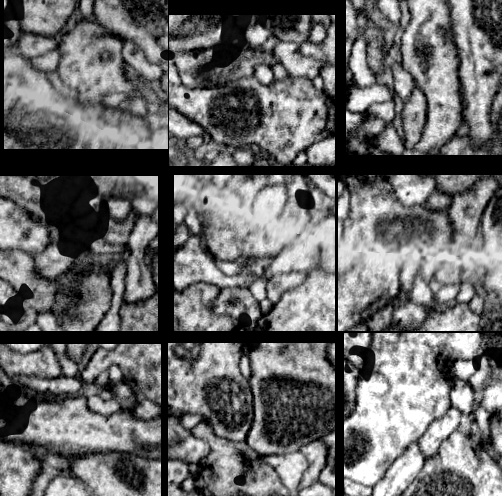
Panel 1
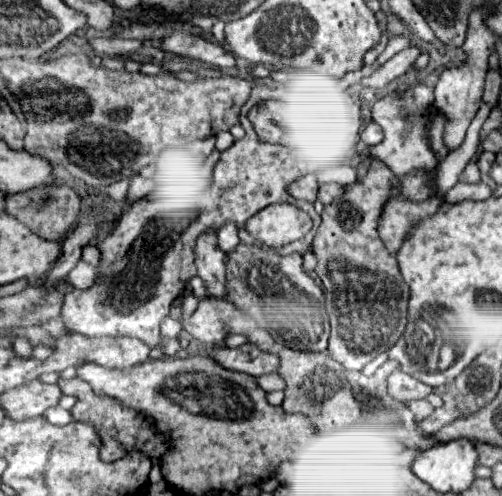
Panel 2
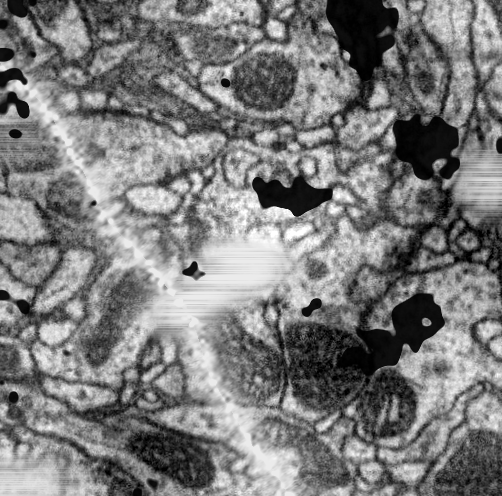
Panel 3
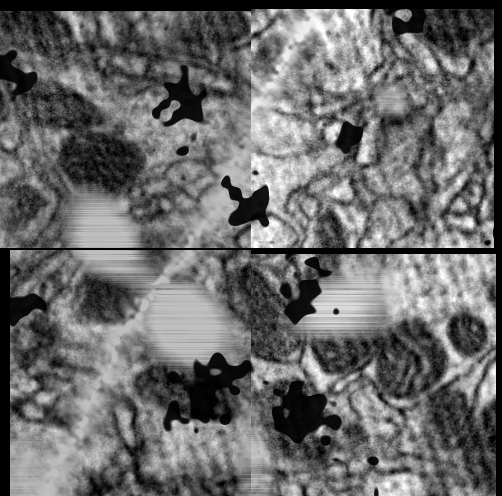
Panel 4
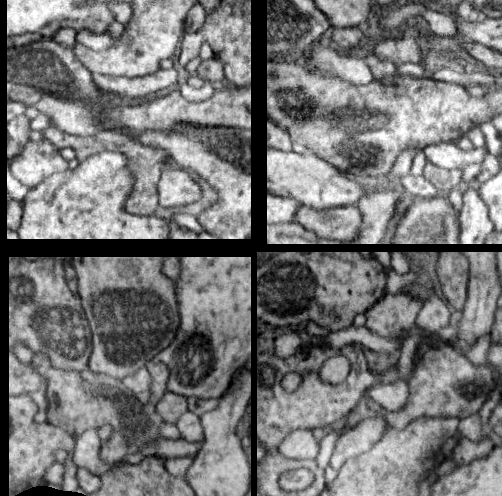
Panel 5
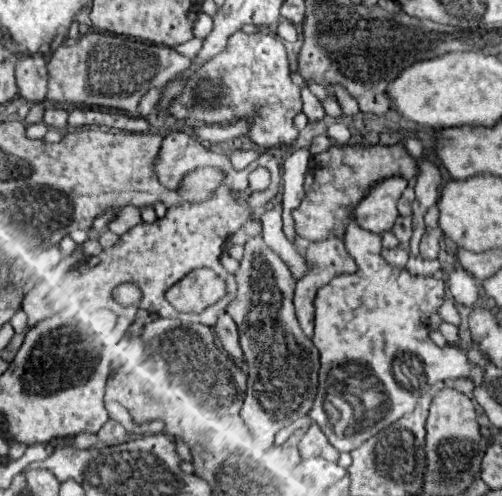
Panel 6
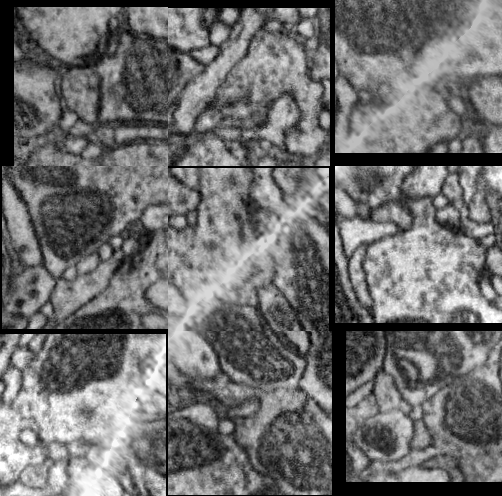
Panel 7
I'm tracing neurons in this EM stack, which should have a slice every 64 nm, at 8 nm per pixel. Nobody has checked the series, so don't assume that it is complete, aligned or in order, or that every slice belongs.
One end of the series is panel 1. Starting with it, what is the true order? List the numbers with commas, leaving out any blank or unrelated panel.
1, 5, 3, 2, 4, 6, 7

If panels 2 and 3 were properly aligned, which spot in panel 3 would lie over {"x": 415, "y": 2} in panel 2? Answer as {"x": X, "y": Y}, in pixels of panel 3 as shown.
{"x": 396, "y": 63}

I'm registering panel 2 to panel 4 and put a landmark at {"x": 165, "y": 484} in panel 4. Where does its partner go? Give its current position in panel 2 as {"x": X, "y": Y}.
{"x": 191, "y": 492}

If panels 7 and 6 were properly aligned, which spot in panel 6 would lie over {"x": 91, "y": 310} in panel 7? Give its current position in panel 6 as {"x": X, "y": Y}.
{"x": 64, "y": 320}

